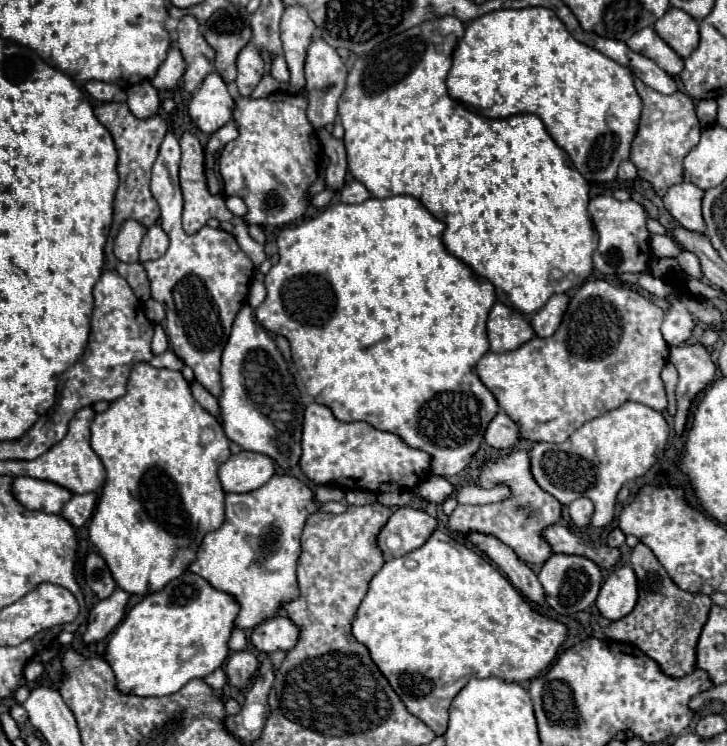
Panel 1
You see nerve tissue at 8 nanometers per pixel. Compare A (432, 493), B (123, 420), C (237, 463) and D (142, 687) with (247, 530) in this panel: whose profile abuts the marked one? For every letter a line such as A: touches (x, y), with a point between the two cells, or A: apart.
A: apart
B: touches (218, 526)
C: touches (250, 490)
D: touches (218, 590)

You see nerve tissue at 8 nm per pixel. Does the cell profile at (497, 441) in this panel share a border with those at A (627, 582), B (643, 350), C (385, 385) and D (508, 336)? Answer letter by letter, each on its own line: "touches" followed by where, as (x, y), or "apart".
A: apart
B: touches (511, 420)
C: touches (488, 424)
D: apart

